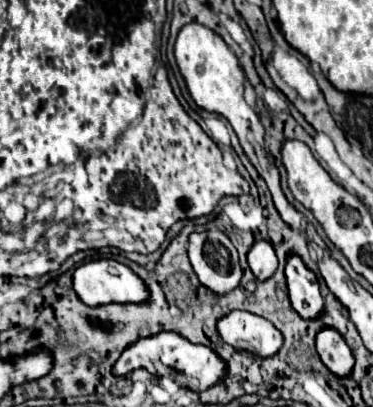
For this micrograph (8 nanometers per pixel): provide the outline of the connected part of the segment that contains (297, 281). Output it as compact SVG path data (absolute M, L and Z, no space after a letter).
M289 257L285 265L285 277L293 309L303 319L317 319L319 315L323 315L323 297L317 277L305 267L299 257Z

